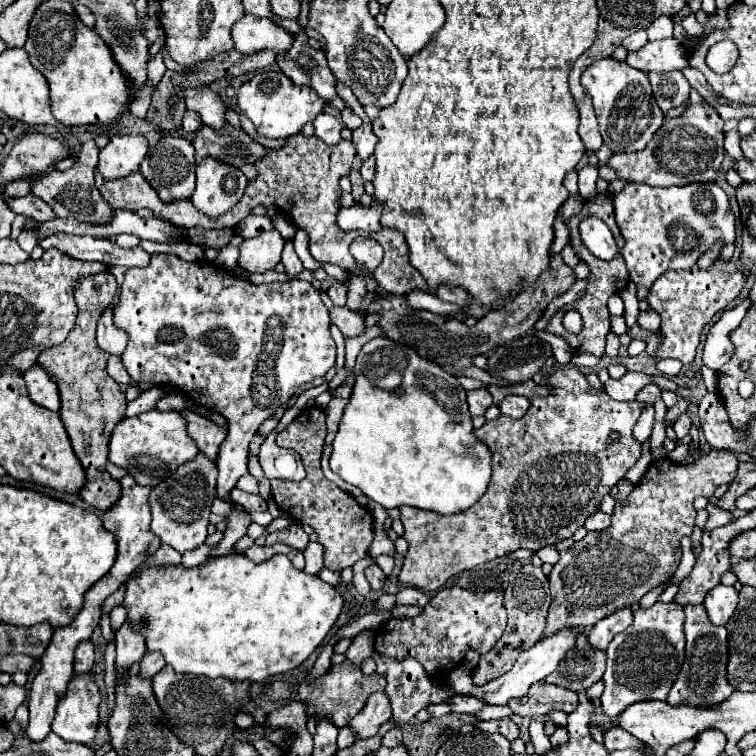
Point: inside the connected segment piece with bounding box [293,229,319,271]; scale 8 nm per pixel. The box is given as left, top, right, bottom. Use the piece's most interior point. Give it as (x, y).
(301, 249)

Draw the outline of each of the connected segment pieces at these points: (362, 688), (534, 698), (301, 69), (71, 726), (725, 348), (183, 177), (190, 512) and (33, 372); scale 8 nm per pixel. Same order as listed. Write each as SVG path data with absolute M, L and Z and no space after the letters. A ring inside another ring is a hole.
M348 659L343 663L333 665L329 673L325 673L319 679L313 681L303 681L297 691L297 701L307 701L307 713L313 715L317 713L319 717L329 717L337 727L343 727L355 717L365 705L367 697L375 691L384 691L386 679L377 673L365 675L359 666L352 664Z
M539 681L531 685L529 693L519 699L511 699L507 705L515 715L521 717L539 717L543 713L549 713L551 709L561 709L565 713L571 713L577 709L577 693L563 689L559 685L549 685L545 681Z
M305 33L295 35L291 51L279 55L277 63L295 85L311 87L325 103L331 103L337 95L337 79L327 65L323 49L309 47Z
M75 675L67 687L65 697L57 705L53 731L65 741L89 745L97 735L101 693L93 677Z
M747 297L741 303L737 303L733 309L727 309L725 313L722 313L721 319L709 329L705 347L703 347L703 363L709 369L719 371L719 367L723 367L731 359L733 343L729 341L729 333L741 323L749 305L751 301Z
M161 137L161 141L153 147L143 159L139 173L147 179L147 183L157 191L163 203L189 199L195 189L195 159L193 159L193 145L185 137Z
M199 451L195 455L195 461L187 461L187 465L181 465L167 481L161 481L157 487L153 487L149 497L149 507L153 515L151 531L159 535L163 543L175 547L179 553L201 545L207 537L211 503L215 499L215 479L217 463ZM195 487L203 487L203 493L199 497L191 495Z
M35 365L33 369L29 369L23 375L23 379L27 383L31 401L35 401L39 407L59 411L59 405L61 405L59 389L55 385L55 379L47 373L47 369L43 369L43 365Z

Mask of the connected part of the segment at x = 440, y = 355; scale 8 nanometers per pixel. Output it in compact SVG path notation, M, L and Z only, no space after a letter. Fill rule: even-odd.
M357 237L351 243L351 255L357 261L357 265L365 267L365 271L367 271L367 273L347 273L347 279L343 281L343 287L349 287L351 279L355 279L355 277L363 277L365 283L367 283L367 293L361 301L361 307L355 313L361 315L361 317L377 315L379 317L377 327L383 331L383 335L387 339L409 345L411 349L417 351L419 357L423 357L423 359L427 359L427 361L431 361L431 363L435 363L443 369L455 367L459 361L463 361L463 355L467 355L469 359L473 359L475 355L487 355L489 351L497 349L505 341L513 341L515 337L525 335L527 331L533 329L533 325L537 323L537 319L541 317L545 307L575 283L573 269L563 261L561 253L555 253L555 255L551 255L551 267L539 277L539 281L533 285L533 289L527 289L525 293L521 293L511 305L507 305L507 309L487 311L485 317L479 319L477 325L467 327L459 319L451 319L451 317L437 315L437 313L423 311L423 309L413 309L411 305L407 305L405 295L393 295L393 293L387 293L385 289L379 289L377 281L372 276L374 268L371 268L371 266L378 266L381 263L384 250L373 239Z

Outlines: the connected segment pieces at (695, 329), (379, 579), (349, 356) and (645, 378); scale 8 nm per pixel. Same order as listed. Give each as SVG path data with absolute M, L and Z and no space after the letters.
M715 261L709 269L691 267L687 271L667 271L649 289L649 305L661 315L661 349L655 359L679 359L683 365L691 365L699 345L703 327L713 319L717 311L723 311L743 289L743 273L729 261Z
M373 563L373 565L369 565L367 569L365 569L365 575L367 575L367 581L369 581L369 585L371 585L371 589L381 589L383 587L383 583L385 583L385 573L381 571L381 567L377 565L377 563Z
M370 327L367 329L367 333L363 333L362 335L355 337L355 338L347 338L345 340L345 359L346 359L346 369L348 371L347 376L351 374L351 371L353 370L356 358L361 350L361 347L373 337L379 337L381 335L381 331L379 329L375 329L375 327Z
M625 373L619 381L613 381L609 379L605 383L605 391L615 399L615 401L633 401L635 395L647 385L651 383L651 377L649 375L643 375L643 373Z

